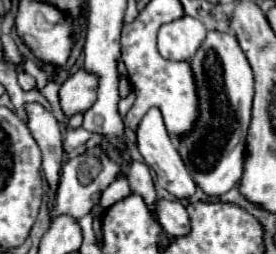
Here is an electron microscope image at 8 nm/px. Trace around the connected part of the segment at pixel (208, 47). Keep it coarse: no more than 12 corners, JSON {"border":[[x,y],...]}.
{"border":[[232,33],[190,59],[194,129],[178,153],[206,195],[242,177],[254,97]]}

